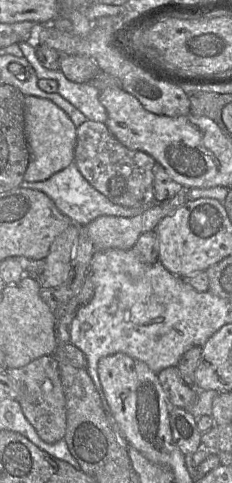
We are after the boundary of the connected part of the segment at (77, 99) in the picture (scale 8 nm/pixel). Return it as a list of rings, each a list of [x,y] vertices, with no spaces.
[[[29,42],[19,43],[20,49],[23,52],[24,58],[34,68],[38,79],[51,79],[58,83],[57,93],[60,94],[65,100],[70,102],[77,108],[88,120],[105,123],[107,120],[107,112],[99,100],[99,89],[96,88],[91,82],[75,83],[68,80],[61,70],[48,70],[38,60],[36,55],[36,48]]]

